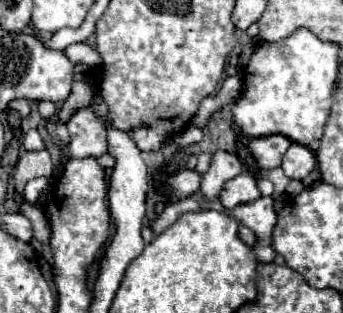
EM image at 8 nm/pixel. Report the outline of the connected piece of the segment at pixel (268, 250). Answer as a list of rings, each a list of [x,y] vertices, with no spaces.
[[[261,197],[255,203],[235,207],[231,213],[239,223],[249,227],[257,235],[257,243],[253,247],[257,259],[261,263],[271,263],[277,255],[273,249],[273,227],[277,225],[277,213],[273,209],[273,199]]]

